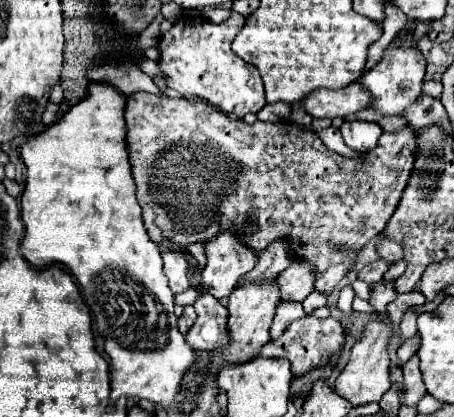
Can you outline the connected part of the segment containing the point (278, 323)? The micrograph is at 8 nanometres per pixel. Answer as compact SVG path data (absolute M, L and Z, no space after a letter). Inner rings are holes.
M282 302L282 304L278 304L276 314L274 314L274 320L272 320L272 326L270 326L270 338L282 336L282 332L294 320L298 320L302 316L304 316L304 310L302 310L302 304L300 302Z

